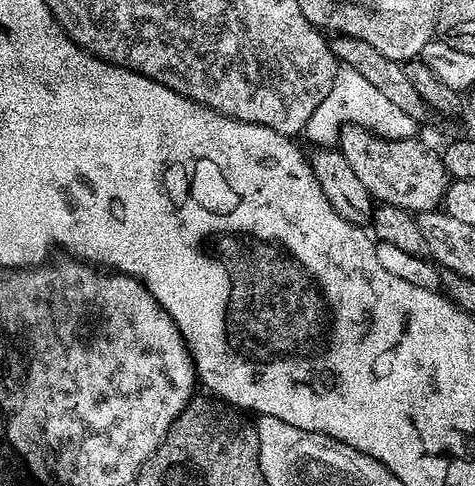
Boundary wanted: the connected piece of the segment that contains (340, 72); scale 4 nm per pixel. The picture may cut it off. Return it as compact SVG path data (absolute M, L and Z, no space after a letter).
M340 65L336 68L330 93L326 93L322 105L314 109L310 121L306 121L302 135L303 138L308 138L315 148L336 147L340 142L340 130L346 125L364 127L383 139L414 139L418 135L418 120L402 113L398 105L393 105L375 85L370 85L370 81L366 81L366 77L359 75L355 69Z

